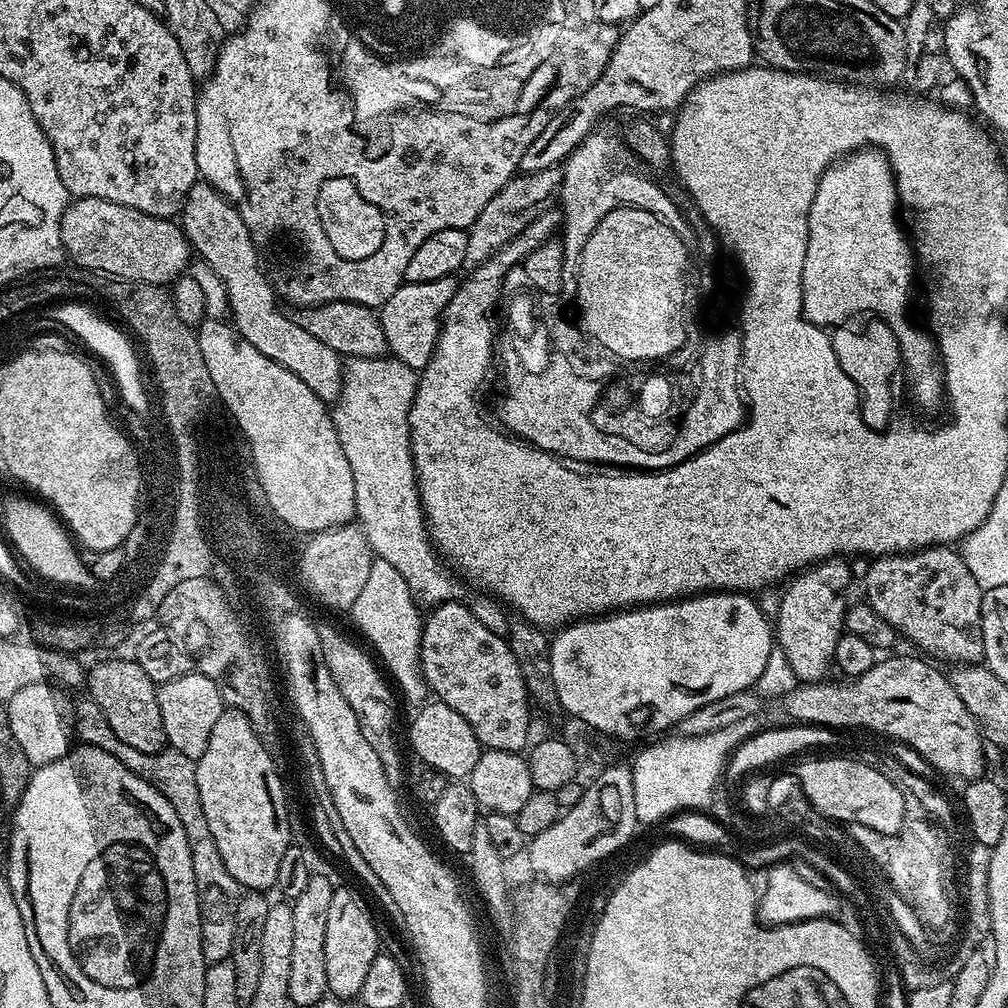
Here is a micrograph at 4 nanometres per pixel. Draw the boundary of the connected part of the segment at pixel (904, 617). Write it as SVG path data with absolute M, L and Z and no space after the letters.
M937 546L922 548L903 554L877 556L871 561L864 576L864 592L869 607L890 624L901 637L921 648L929 657L941 656L953 660L953 665L974 664L983 661L984 639L982 638L982 598L984 593L974 582L963 555L955 547Z

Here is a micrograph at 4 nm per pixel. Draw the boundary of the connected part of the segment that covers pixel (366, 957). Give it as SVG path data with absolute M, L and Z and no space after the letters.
M337 887L334 898L330 898L330 915L326 921L326 982L329 993L338 1000L351 1001L359 997L362 982L366 982L366 974L370 971L370 962L374 962L380 951L380 936L376 933L376 924L372 921L367 902L354 889Z

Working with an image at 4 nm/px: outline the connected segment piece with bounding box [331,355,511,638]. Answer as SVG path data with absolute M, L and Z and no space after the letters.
M387 355L378 358L351 358L344 364L344 381L331 414L338 442L342 442L342 454L346 454L346 462L350 462L350 474L354 476L355 519L364 532L366 542L372 547L373 557L385 559L402 574L418 609L431 610L439 604L466 601L468 609L478 618L478 622L485 624L494 634L507 638L511 634L510 616L505 607L487 594L476 594L480 596L468 598L469 589L445 567L428 535L424 506L416 489L416 467L412 461L408 429L408 415L414 402L417 383L416 370Z

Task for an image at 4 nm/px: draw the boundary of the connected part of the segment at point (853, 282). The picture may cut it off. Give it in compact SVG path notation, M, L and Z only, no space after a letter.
M876 146L861 148L854 152L849 152L847 156L839 157L822 174L822 178L816 187L814 202L810 206L808 215L808 242L804 246L804 265L800 275L800 302L802 308L808 311L804 318L811 324L821 326L833 326L841 323L841 312L853 312L853 310L866 310L867 308L880 308L880 312L896 312L900 304L904 304L904 284L908 284L908 268L917 270L918 260L912 257L912 248L908 245L908 240L904 237L904 232L900 229L900 224L896 221L896 208L898 209L898 193L896 181L892 171L892 163L888 160L887 152Z

